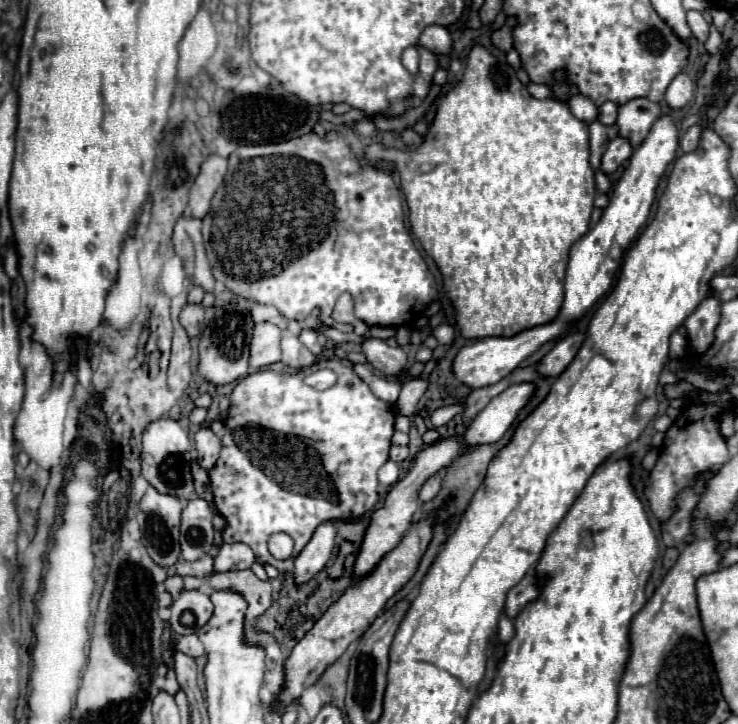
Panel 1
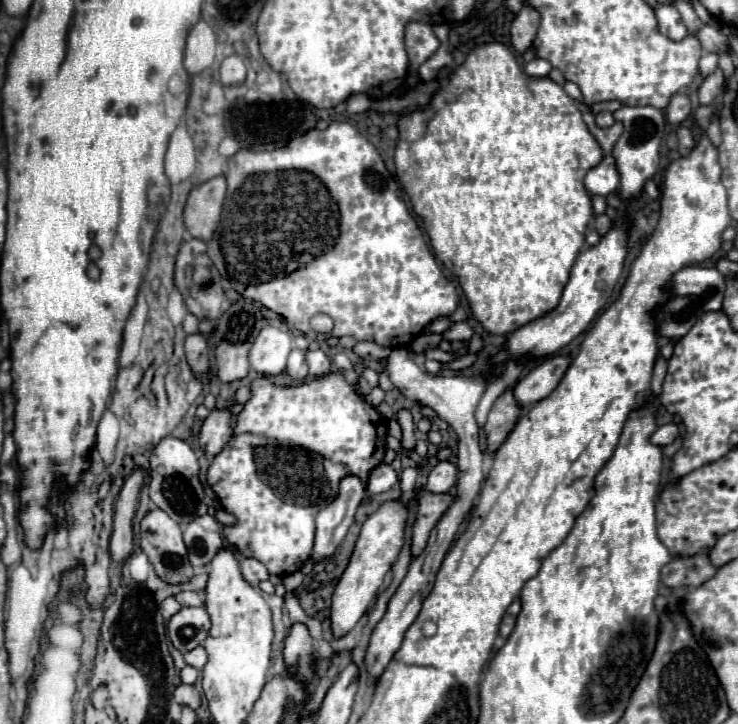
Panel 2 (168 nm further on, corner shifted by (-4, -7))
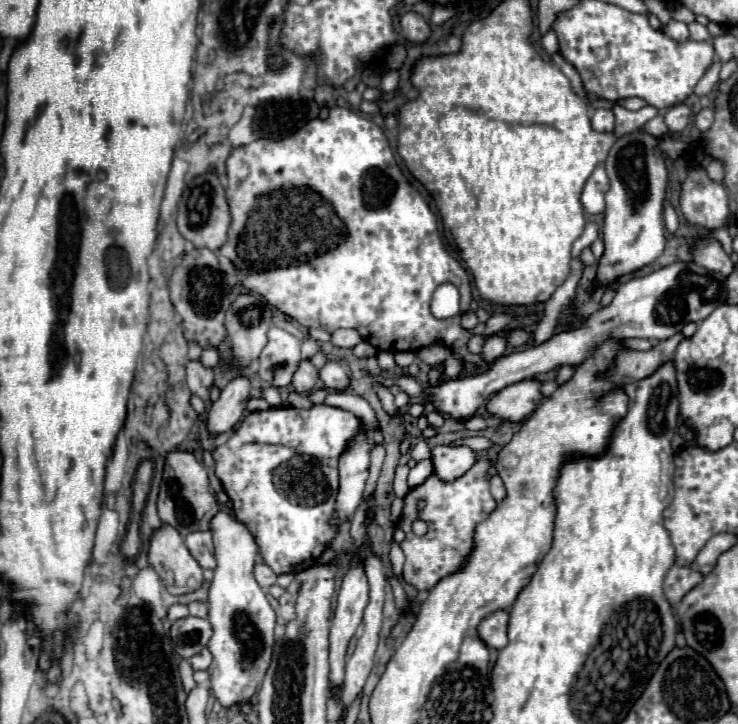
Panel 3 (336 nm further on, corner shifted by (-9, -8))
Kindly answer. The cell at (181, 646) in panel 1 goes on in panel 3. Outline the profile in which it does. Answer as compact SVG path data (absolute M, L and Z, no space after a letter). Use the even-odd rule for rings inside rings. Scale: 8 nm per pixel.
M204 648L204 652L198 652L196 656L190 658L190 664L194 670L208 670L210 662L212 662L212 654L208 648Z

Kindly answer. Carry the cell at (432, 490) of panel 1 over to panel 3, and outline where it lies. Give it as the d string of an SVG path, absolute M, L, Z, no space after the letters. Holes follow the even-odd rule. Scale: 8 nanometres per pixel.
M436 446L432 448L434 472L442 482L454 482L464 476L476 462L476 452L468 446Z

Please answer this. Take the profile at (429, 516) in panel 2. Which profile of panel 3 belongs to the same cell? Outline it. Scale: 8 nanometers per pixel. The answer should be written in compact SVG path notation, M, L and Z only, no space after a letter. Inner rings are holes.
M478 460L460 480L454 480L452 484L444 484L432 474L424 484L404 496L404 520L396 526L406 532L406 538L400 544L406 556L404 580L416 590L430 590L438 580L456 572L472 552L472 534L476 524L486 520L496 508L496 500L492 502L488 488L488 468L488 460ZM418 500L426 500L426 508L422 512L416 508ZM416 518L422 518L428 524L428 532L424 536L412 536L412 522Z

